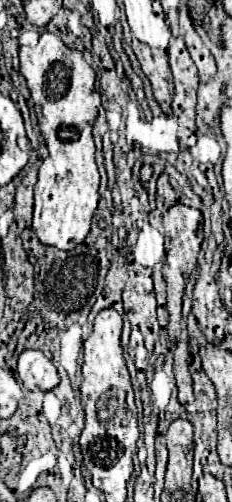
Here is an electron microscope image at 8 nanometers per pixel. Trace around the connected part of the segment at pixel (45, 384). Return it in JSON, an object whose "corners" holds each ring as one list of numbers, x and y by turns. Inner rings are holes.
{"corners":[[24,350,18,358,18,376,28,390,54,390,60,382,58,370,40,350]]}

